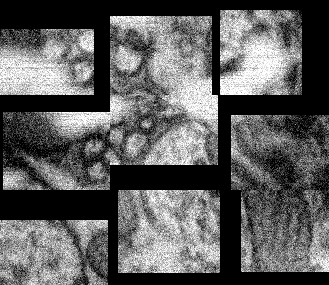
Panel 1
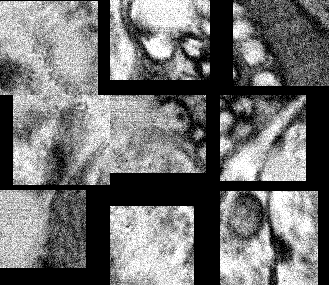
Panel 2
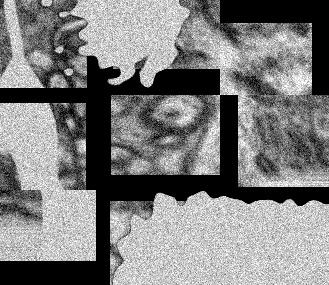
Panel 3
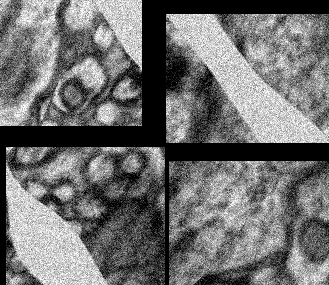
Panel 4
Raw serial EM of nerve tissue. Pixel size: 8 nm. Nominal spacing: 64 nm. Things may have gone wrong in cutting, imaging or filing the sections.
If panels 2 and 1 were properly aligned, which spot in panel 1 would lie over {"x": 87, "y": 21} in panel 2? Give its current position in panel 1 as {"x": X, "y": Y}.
{"x": 180, "y": 20}

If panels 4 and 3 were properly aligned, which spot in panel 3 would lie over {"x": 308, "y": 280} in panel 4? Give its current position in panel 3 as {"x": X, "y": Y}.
{"x": 122, "y": 225}

